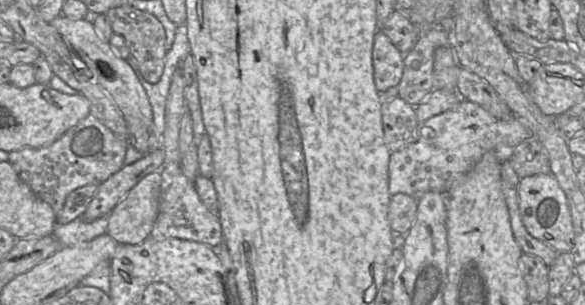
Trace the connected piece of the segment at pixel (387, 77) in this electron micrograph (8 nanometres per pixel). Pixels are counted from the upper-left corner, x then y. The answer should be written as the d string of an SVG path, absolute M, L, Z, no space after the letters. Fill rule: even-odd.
M380 30L374 36L372 63L377 91L384 92L399 85L404 70L404 54Z

